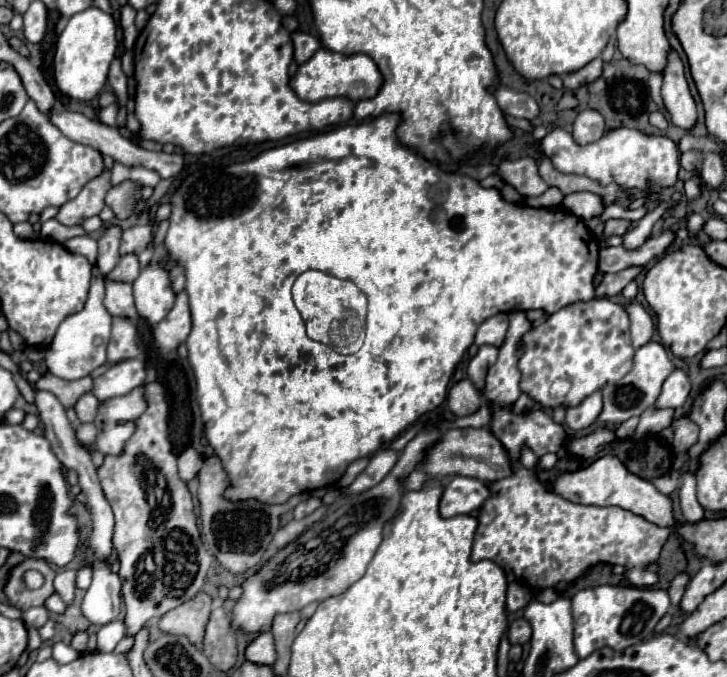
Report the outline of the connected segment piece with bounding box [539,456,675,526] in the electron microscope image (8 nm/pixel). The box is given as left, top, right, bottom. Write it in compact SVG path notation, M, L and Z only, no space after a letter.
M603 456L603 458L595 460L591 466L577 470L573 474L557 476L551 470L551 472L539 472L539 476L541 476L541 480L551 480L551 482L555 480L555 492L571 502L593 504L593 506L621 506L625 510L631 510L631 512L647 518L653 524L659 524L659 526L673 526L675 524L671 498L657 492L651 482L631 474L615 456Z

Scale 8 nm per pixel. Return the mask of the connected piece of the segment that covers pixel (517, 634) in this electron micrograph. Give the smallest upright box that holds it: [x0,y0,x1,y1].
[509,618,531,644]

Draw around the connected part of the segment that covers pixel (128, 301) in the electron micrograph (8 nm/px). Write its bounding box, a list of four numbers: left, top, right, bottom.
[105,282,137,318]

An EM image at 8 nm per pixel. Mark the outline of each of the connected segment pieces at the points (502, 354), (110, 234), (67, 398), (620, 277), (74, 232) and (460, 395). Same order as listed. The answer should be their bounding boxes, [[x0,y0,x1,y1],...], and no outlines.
[[483,312,533,404],[97,226,121,274],[35,372,93,408],[595,266,643,298],[41,218,87,244],[447,380,483,416]]

